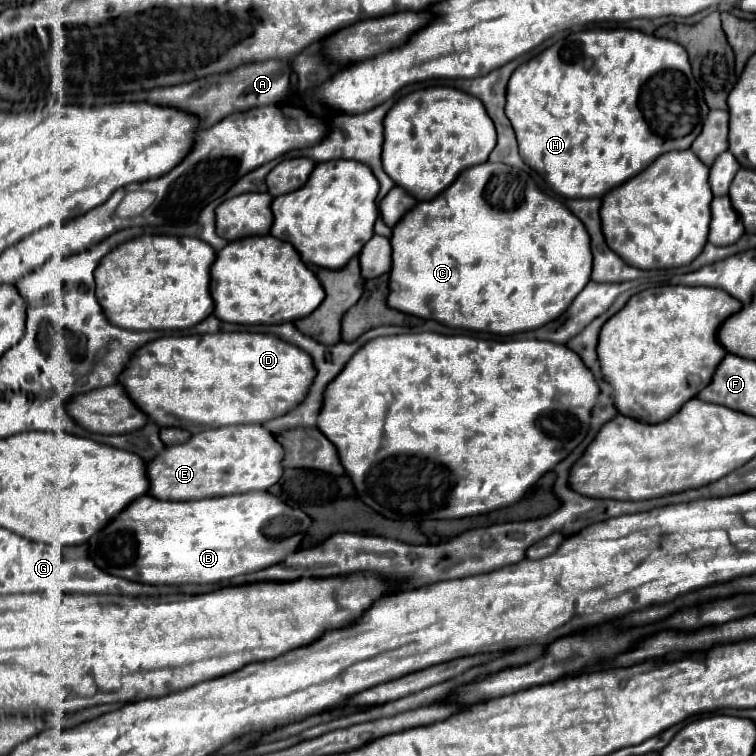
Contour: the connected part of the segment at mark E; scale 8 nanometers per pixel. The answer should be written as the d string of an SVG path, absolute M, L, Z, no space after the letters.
M240 425L240 427L218 427L206 429L202 433L192 435L186 443L164 447L154 459L146 463L146 475L150 481L148 495L162 499L162 501L192 501L192 499L206 499L218 495L232 495L232 493L248 493L248 491L266 491L282 477L280 467L280 443L272 437L272 433L264 431L262 425Z

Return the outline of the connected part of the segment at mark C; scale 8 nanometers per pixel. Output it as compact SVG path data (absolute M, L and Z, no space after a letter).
M490 161L462 171L456 177L456 181L446 191L442 191L436 199L416 203L416 207L412 207L412 211L408 211L400 219L400 223L396 223L396 227L392 229L390 243L392 243L392 271L390 271L388 307L402 311L402 313L422 317L422 319L436 319L436 321L442 321L452 327L488 331L488 333L496 333L496 335L512 335L512 333L520 333L520 331L532 331L532 329L538 329L544 323L550 323L552 319L560 317L566 311L566 307L574 301L574 297L586 287L586 283L590 281L590 271L592 271L590 235L588 235L584 223L580 223L580 219L576 219L576 215L572 215L572 211L564 203L544 195L536 187L534 179L528 173L524 173L522 169L510 167L504 163L490 163Z

